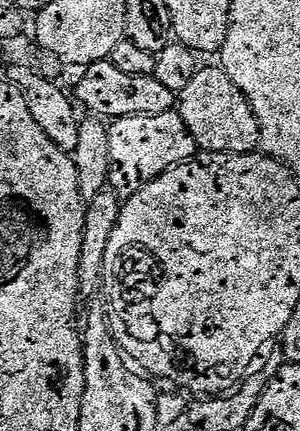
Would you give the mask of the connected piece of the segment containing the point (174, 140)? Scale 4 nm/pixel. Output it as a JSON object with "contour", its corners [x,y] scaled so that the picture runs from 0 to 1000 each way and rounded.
{"contour":[[[587,255],[527,267],[440,267],[373,278],[357,302],[363,425],[393,445],[440,448],[660,357],[657,332]]]}

